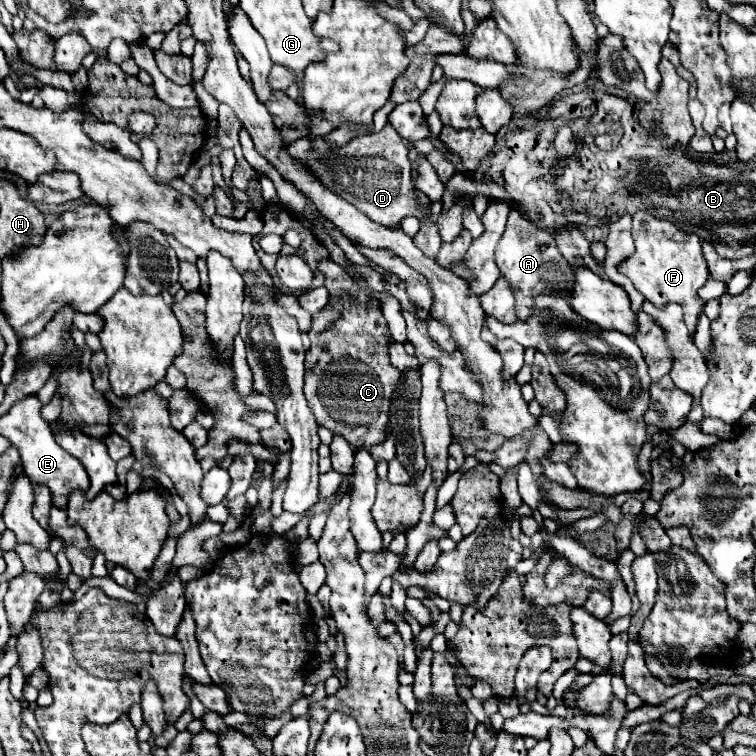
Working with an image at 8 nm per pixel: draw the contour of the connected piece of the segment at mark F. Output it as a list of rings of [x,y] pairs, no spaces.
[[[648,211],[634,213],[632,235],[636,251],[632,259],[620,263],[620,273],[632,279],[634,287],[656,307],[664,309],[666,303],[678,303],[684,309],[684,321],[688,325],[690,337],[694,337],[698,317],[704,309],[704,301],[698,297],[698,289],[710,277],[698,235],[678,229],[666,219],[656,219]]]

